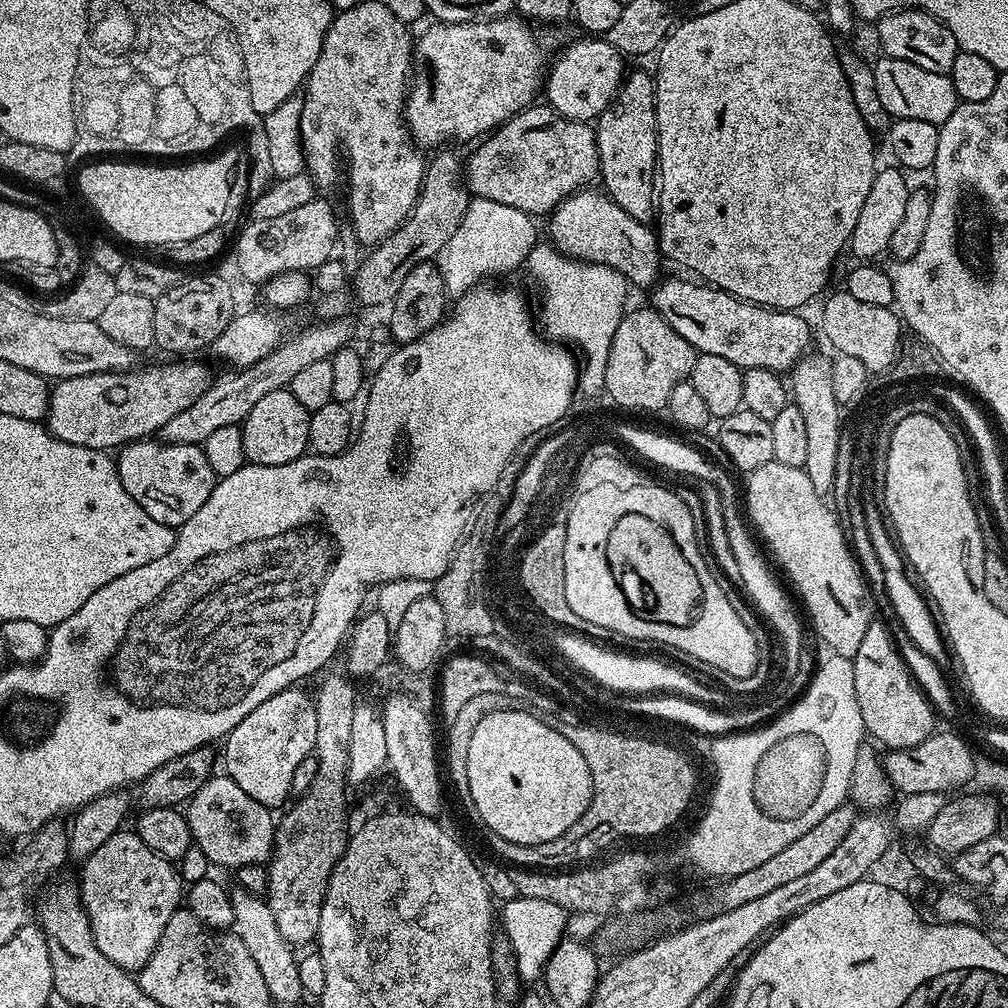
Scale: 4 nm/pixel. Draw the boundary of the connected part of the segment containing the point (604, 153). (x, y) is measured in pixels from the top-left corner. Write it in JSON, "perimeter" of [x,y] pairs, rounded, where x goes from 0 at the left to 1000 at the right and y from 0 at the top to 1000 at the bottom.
{"perimeter":[[[639,71],[622,72],[621,78],[611,91],[611,97],[601,110],[589,120],[593,157],[594,178],[599,178],[598,189],[625,216],[646,219],[649,199],[653,194],[653,141],[651,140],[651,84],[648,76]]]}

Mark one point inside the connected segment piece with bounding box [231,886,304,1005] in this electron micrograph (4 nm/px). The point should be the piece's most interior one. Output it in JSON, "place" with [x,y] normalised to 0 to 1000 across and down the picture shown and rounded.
{"place":[252,915]}

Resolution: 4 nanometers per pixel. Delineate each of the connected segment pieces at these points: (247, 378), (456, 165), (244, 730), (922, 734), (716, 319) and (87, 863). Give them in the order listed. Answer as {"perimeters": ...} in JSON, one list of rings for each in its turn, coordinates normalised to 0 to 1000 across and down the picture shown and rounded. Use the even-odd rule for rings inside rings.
{"perimeters":[[[[321,317],[318,321],[310,321],[307,325],[299,327],[295,333],[279,338],[264,355],[252,359],[246,365],[227,368],[227,373],[215,376],[181,411],[173,411],[169,419],[161,427],[161,437],[165,440],[197,440],[201,442],[204,435],[212,431],[219,423],[241,422],[243,415],[252,407],[252,402],[264,395],[264,391],[272,391],[272,387],[285,385],[292,374],[303,363],[309,363],[312,359],[328,357],[336,345],[346,344],[350,327],[350,318],[345,317]]],[[[437,149],[432,152],[433,155],[424,160],[423,170],[421,172],[421,186],[417,188],[417,197],[409,206],[409,211],[401,218],[400,222],[393,230],[389,230],[379,239],[368,247],[369,250],[354,266],[351,266],[351,273],[347,278],[347,290],[353,293],[354,303],[370,304],[379,300],[389,300],[393,297],[396,286],[403,276],[403,272],[407,272],[407,268],[411,268],[411,264],[423,262],[432,259],[438,244],[450,233],[450,228],[458,221],[458,216],[462,213],[463,204],[466,199],[466,191],[458,182],[458,159],[451,155],[450,152],[444,151],[448,149]]],[[[291,681],[264,692],[260,700],[248,704],[236,720],[220,735],[222,741],[221,765],[252,796],[274,804],[277,798],[285,799],[291,789],[289,776],[292,764],[300,753],[313,747],[315,732],[315,704],[311,688],[301,687],[301,682]],[[287,792],[287,794],[286,794]]],[[[866,617],[855,632],[855,638],[851,641],[845,660],[847,661],[847,687],[851,692],[851,700],[855,704],[855,716],[857,725],[862,731],[865,730],[873,738],[878,738],[878,743],[886,742],[906,742],[919,732],[923,732],[926,726],[930,725],[929,718],[930,707],[927,705],[927,699],[920,690],[917,689],[916,683],[910,679],[906,673],[905,667],[899,661],[895,649],[885,632],[884,622],[877,617]]],[[[689,277],[683,278],[659,278],[646,287],[646,305],[651,307],[652,312],[661,315],[681,339],[690,346],[691,350],[712,351],[712,355],[720,355],[728,359],[735,367],[740,365],[755,365],[775,371],[781,370],[790,364],[790,360],[803,348],[802,340],[806,337],[806,329],[802,326],[800,318],[794,314],[795,311],[790,308],[767,308],[752,302],[744,302],[741,298],[733,298],[714,286],[707,286],[701,280],[691,280]]],[[[118,823],[102,835],[97,843],[88,847],[82,854],[83,874],[78,874],[77,880],[87,905],[87,914],[93,927],[93,935],[97,935],[97,942],[109,950],[124,964],[134,965],[142,960],[143,956],[153,946],[157,935],[161,931],[161,923],[165,923],[165,915],[175,906],[181,897],[181,870],[173,860],[172,854],[163,853],[141,831],[137,831],[134,824]]]]}

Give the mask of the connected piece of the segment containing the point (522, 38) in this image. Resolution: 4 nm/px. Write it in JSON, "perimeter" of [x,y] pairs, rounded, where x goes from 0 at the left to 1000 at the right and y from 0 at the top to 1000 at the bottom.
{"perimeter":[[[505,14],[487,20],[430,25],[412,41],[411,78],[401,100],[406,136],[418,148],[433,149],[447,144],[447,139],[479,137],[525,106],[535,91],[537,94],[546,55],[523,19]]]}

